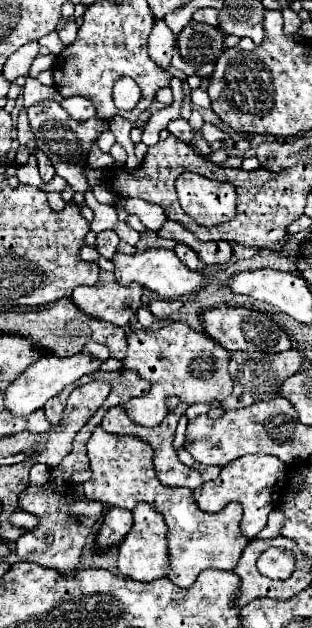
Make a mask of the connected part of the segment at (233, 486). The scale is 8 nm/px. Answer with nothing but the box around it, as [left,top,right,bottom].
[193,454,285,540]

